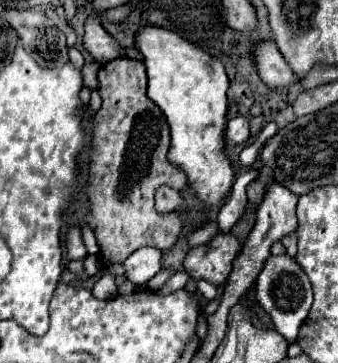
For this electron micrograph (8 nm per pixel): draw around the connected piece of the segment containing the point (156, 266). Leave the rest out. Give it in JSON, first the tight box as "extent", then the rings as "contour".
{"extent":[122,247,162,285],"contour":[[[142,247],[142,249],[134,251],[122,263],[126,279],[132,281],[134,285],[144,285],[160,271],[160,257],[162,257],[162,251],[154,249],[154,247]]]}

